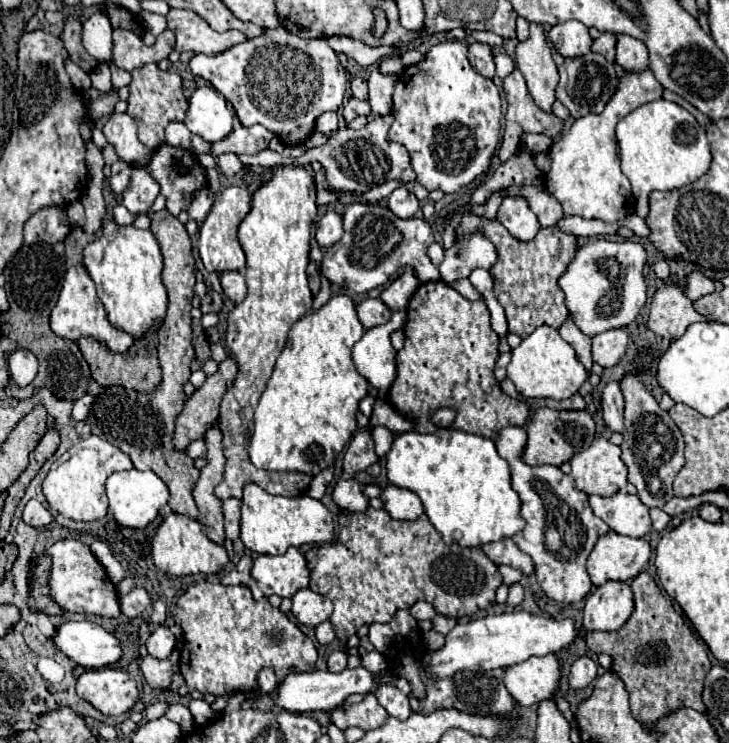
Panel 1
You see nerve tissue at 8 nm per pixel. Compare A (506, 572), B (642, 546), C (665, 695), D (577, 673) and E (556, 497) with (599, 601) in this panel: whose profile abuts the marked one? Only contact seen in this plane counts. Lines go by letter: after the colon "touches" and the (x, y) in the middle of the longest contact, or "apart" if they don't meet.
A: apart
B: touches (611, 580)
C: touches (625, 621)
D: apart
E: touches (587, 595)

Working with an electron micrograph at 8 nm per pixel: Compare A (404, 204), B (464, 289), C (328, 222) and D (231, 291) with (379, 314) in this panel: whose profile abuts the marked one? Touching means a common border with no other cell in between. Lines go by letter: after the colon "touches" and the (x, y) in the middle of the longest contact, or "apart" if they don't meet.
A: apart
B: apart
C: apart
D: apart

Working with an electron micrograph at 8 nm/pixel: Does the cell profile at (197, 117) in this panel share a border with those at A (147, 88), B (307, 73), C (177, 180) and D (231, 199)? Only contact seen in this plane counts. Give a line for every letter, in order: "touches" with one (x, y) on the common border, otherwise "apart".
A: touches (186, 110)
B: touches (226, 101)
C: apart
D: apart

